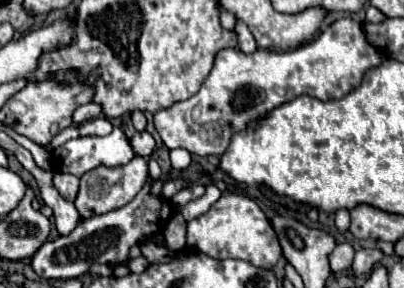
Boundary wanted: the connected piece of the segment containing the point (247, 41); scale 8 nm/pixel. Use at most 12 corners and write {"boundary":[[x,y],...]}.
{"boundary":[[237,21],[237,47],[243,53],[257,49],[245,23]]}

